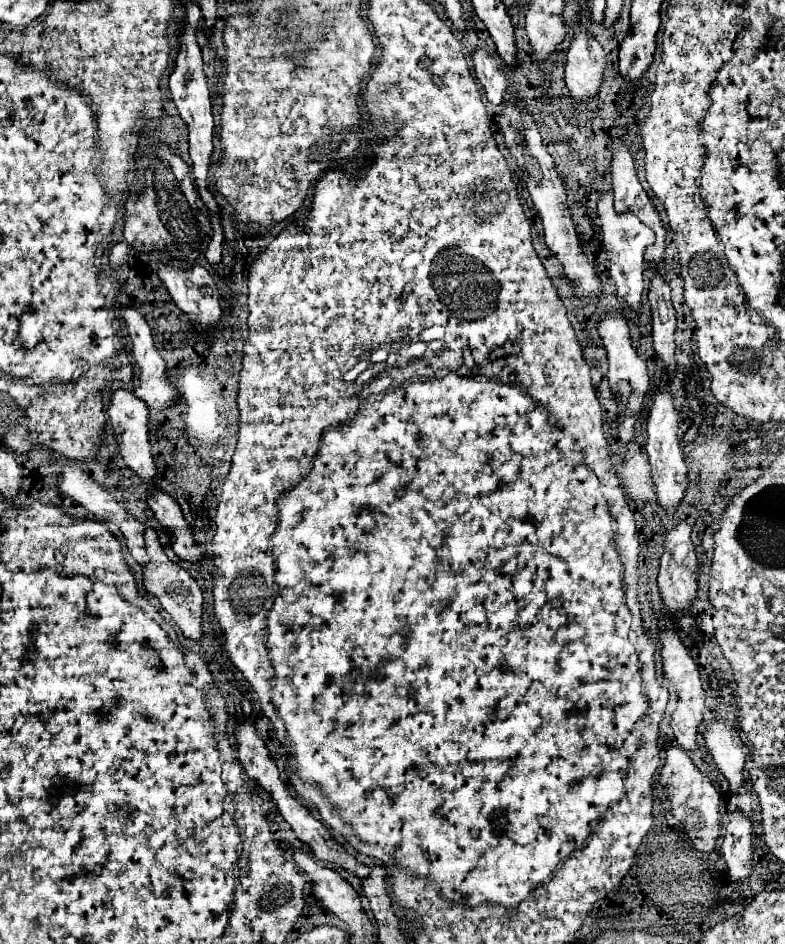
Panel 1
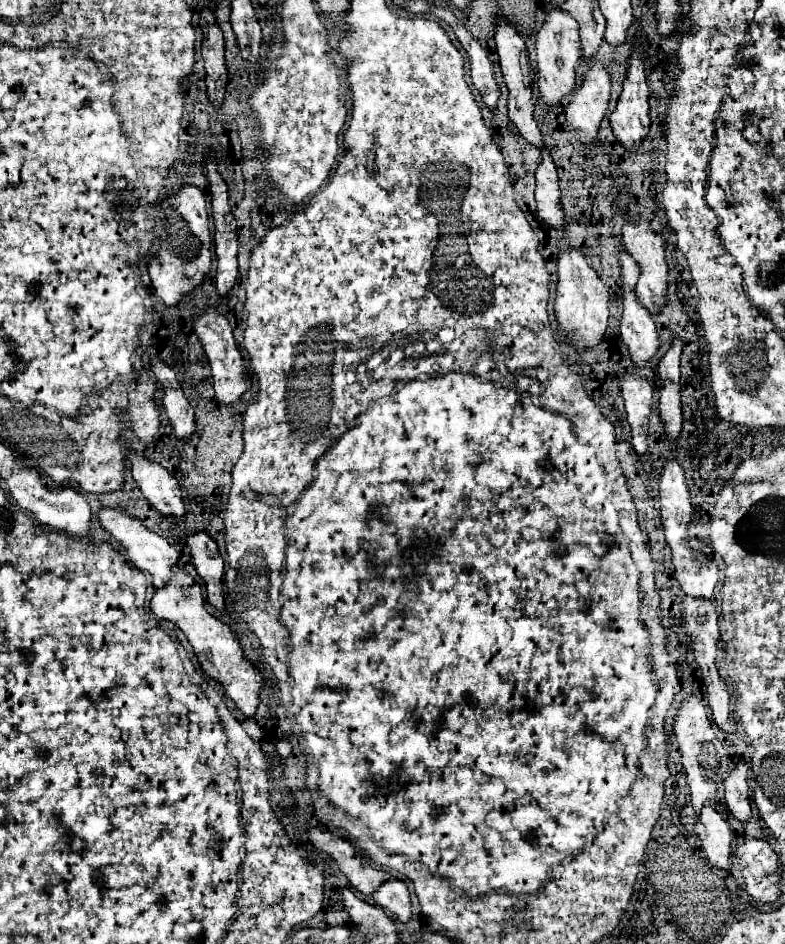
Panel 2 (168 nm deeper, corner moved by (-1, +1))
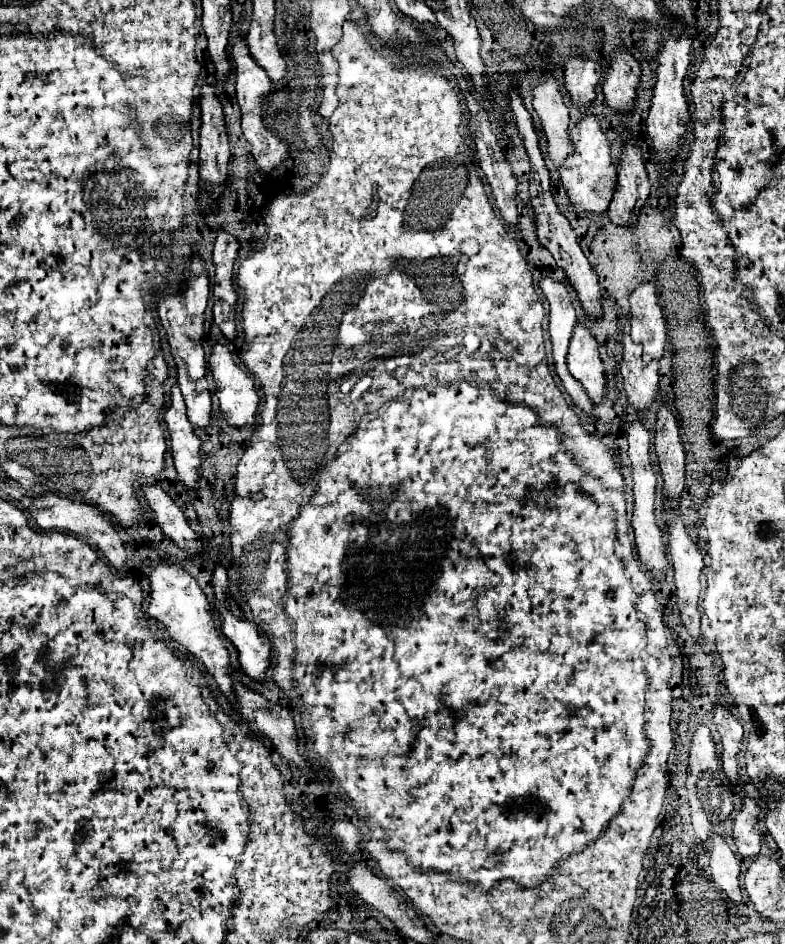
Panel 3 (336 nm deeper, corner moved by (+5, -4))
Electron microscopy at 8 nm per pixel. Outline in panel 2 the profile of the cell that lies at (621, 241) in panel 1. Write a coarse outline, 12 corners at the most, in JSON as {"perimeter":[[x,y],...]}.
{"perimeter":[[622,251],[624,313],[620,337],[632,365],[658,355],[660,337],[648,311],[636,303],[638,267]]}

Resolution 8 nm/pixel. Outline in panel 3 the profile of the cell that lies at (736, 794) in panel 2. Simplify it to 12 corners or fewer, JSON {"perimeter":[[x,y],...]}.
{"perimeter":[[750,798],[734,812],[732,838],[746,858],[760,852],[758,814]]}

